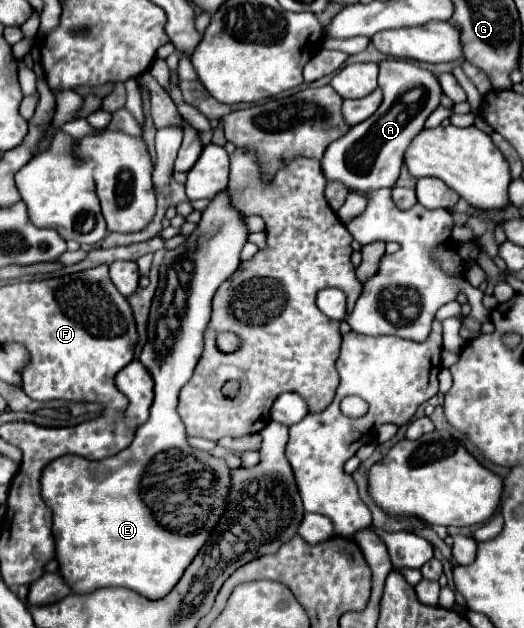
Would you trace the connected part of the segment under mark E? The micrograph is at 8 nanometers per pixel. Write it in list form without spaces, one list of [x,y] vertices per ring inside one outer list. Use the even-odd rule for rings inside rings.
[[[225,189],[211,199],[209,207],[203,211],[201,221],[187,237],[187,241],[163,255],[159,267],[159,285],[151,303],[147,323],[147,343],[139,355],[139,361],[153,377],[155,399],[151,405],[151,417],[137,429],[133,443],[119,455],[103,461],[87,461],[77,455],[65,455],[49,463],[43,471],[41,495],[53,511],[53,535],[59,573],[73,593],[91,593],[101,587],[127,587],[147,599],[163,599],[177,585],[177,581],[183,577],[183,571],[191,565],[195,555],[209,539],[209,531],[201,531],[199,535],[175,535],[165,527],[159,527],[151,511],[147,511],[147,505],[139,495],[139,487],[147,463],[151,463],[151,459],[159,451],[163,453],[169,449],[179,449],[187,451],[187,455],[195,455],[195,449],[191,449],[187,443],[185,425],[177,415],[177,399],[181,387],[191,379],[193,369],[203,353],[203,333],[211,319],[211,299],[219,285],[229,279],[239,267],[239,255],[243,245],[247,243],[247,233],[249,231],[243,221],[243,213],[233,207],[231,193],[229,189]]]

